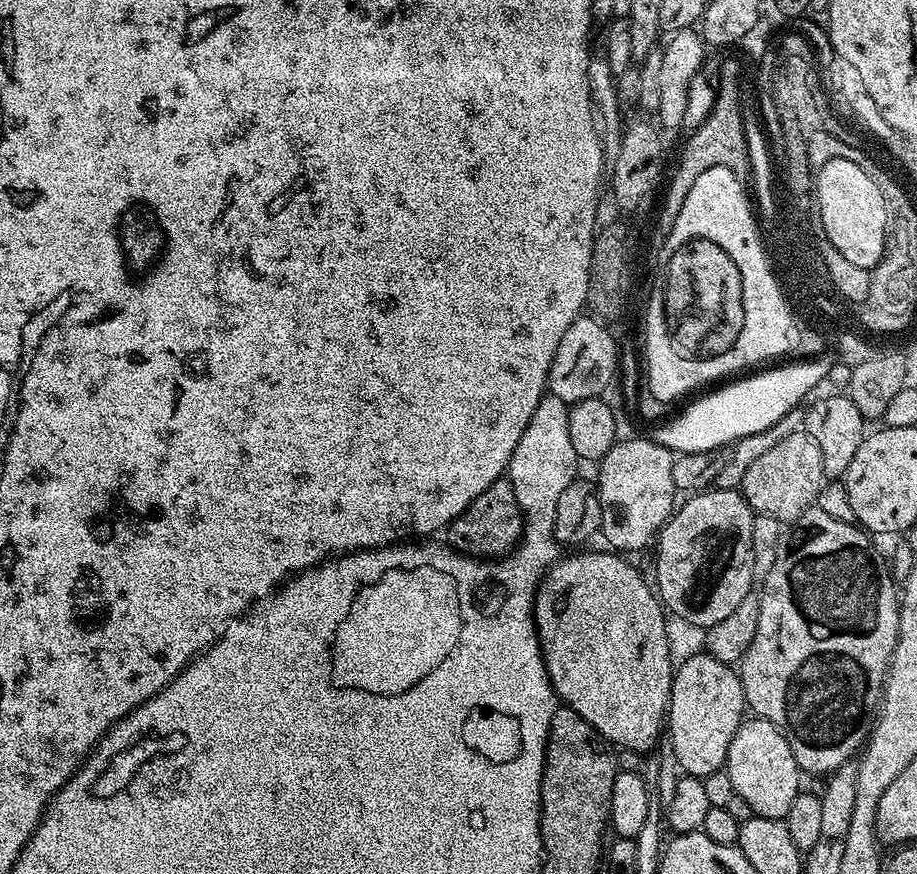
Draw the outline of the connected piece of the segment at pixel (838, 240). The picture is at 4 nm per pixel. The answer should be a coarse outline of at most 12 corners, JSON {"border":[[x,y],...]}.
{"border":[[846,158],[815,173],[834,249],[875,268],[887,244],[882,185]]}

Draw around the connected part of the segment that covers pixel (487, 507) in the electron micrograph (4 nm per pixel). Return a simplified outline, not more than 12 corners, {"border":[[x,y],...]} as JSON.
{"border":[[511,479],[495,480],[446,529],[457,552],[507,556],[524,535]]}

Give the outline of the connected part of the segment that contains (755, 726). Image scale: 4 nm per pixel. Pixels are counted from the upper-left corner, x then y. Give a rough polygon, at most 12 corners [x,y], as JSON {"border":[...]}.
{"border":[[748,718],[726,769],[754,816],[784,820],[802,791],[790,742]]}

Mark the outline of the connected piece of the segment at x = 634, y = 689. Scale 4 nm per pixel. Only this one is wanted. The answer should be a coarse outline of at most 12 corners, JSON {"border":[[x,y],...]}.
{"border":[[612,550],[536,592],[561,705],[648,754],[674,661],[653,585]]}

